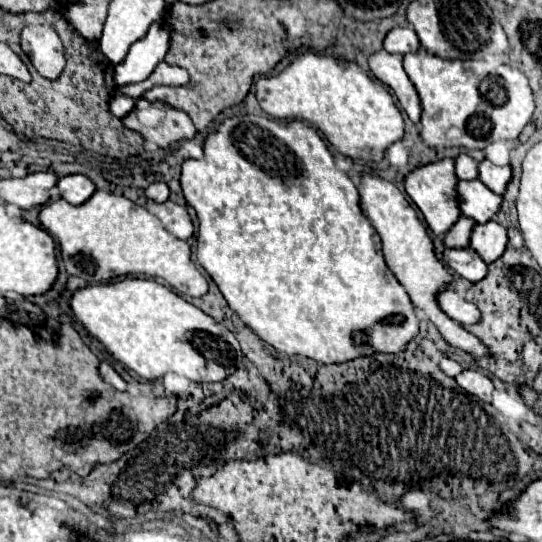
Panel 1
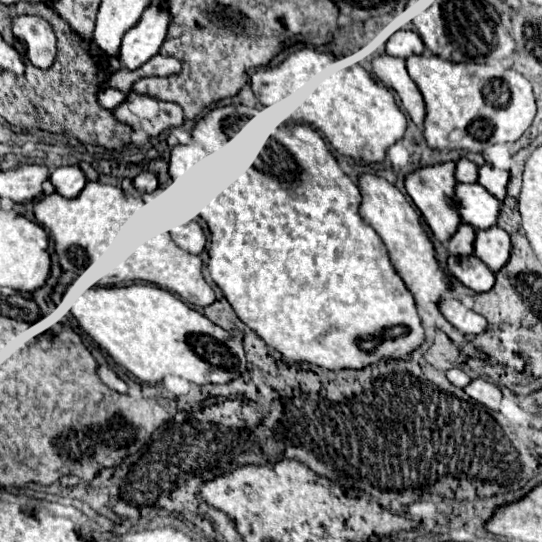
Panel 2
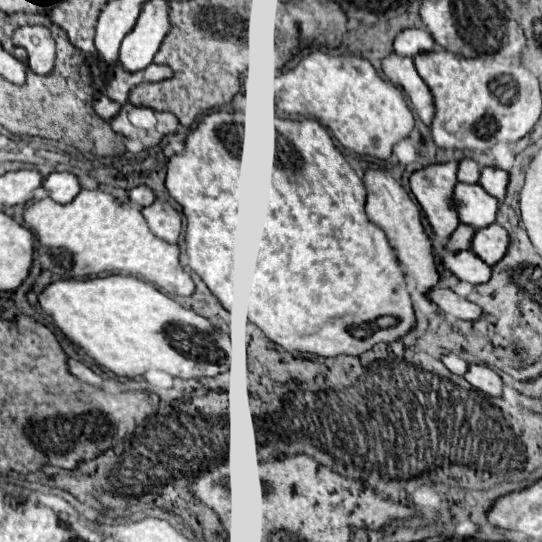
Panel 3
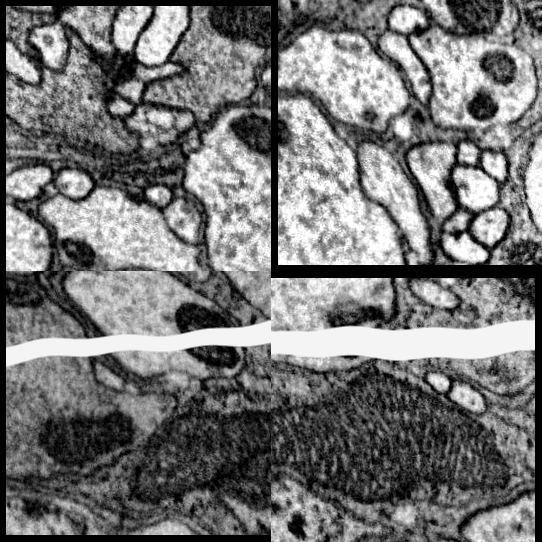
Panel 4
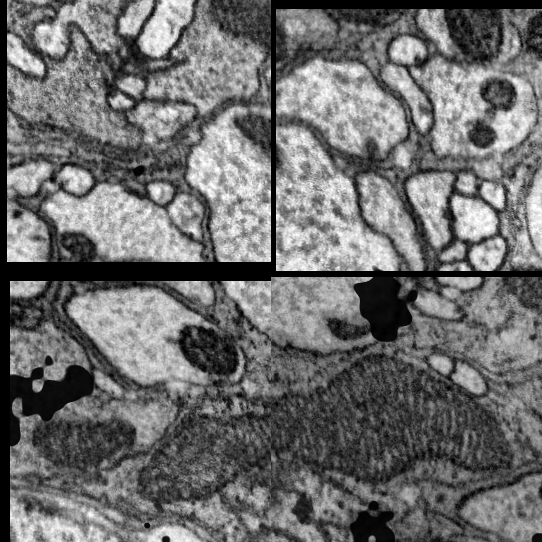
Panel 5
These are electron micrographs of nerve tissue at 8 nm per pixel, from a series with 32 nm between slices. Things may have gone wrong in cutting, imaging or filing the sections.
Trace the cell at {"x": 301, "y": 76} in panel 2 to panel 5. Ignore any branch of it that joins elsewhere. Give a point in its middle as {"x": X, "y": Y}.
{"x": 342, "y": 99}

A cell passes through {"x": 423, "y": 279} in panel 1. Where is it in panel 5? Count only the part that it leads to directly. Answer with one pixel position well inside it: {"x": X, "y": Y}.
{"x": 381, "y": 205}

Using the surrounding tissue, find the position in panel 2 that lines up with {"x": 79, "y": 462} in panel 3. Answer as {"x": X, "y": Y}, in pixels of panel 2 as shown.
{"x": 97, "y": 469}

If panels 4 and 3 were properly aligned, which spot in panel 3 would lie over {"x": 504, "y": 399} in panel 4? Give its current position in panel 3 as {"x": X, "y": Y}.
{"x": 520, "y": 379}

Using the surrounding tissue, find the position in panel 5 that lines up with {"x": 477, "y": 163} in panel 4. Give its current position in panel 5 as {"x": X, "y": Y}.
{"x": 477, "y": 190}

